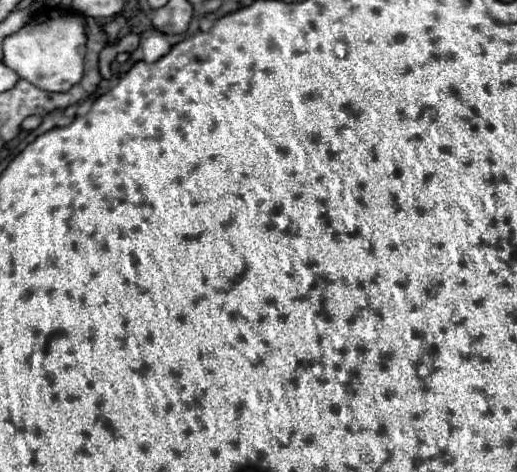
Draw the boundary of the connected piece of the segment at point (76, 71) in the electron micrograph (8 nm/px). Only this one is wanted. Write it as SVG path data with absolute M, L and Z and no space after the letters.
M56 9L50 15L50 21L38 23L32 19L20 31L4 39L4 63L18 73L20 79L30 81L32 85L44 91L68 91L82 79L82 61L86 53L86 19L78 13Z

